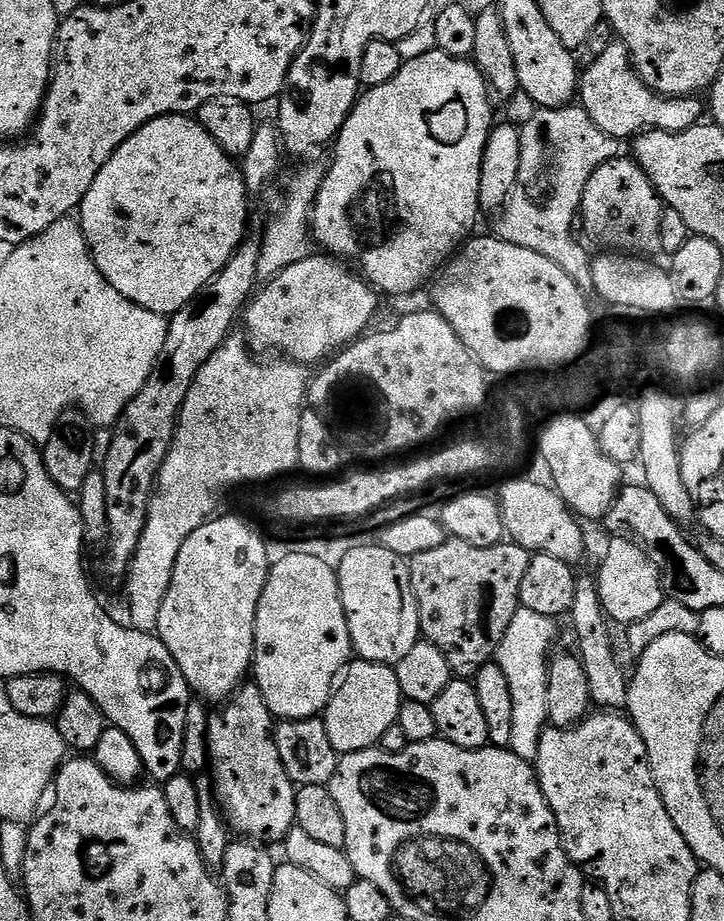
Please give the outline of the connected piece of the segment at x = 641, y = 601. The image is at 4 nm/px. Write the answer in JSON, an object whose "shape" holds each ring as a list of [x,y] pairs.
{"shape":[[[612,538],[600,564],[600,576],[597,575],[595,581],[602,598],[604,615],[617,625],[627,626],[642,618],[650,618],[650,614],[654,614],[654,610],[658,610],[666,599],[660,569],[644,553],[643,547],[631,538]]]}

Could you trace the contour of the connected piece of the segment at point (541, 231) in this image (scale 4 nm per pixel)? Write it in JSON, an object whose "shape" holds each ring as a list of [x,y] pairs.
{"shape":[[[579,106],[563,108],[540,108],[528,120],[528,125],[522,128],[521,136],[521,165],[518,169],[517,184],[508,196],[502,211],[499,213],[500,229],[498,235],[506,242],[514,242],[514,246],[526,246],[526,250],[534,250],[534,254],[542,254],[554,262],[554,266],[562,266],[570,278],[586,294],[595,293],[594,279],[591,274],[593,257],[572,237],[572,223],[578,220],[582,194],[586,190],[586,182],[590,182],[590,174],[598,170],[607,160],[615,160],[621,155],[621,141],[610,134],[598,130]]]}

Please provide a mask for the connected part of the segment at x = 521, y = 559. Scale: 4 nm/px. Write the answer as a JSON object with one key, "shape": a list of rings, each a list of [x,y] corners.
{"shape":[[[455,538],[445,539],[442,546],[426,550],[426,554],[411,557],[423,639],[446,654],[446,662],[450,662],[457,677],[475,677],[478,669],[495,657],[510,618],[520,607],[522,578],[529,559],[525,548],[511,542],[483,548]]]}

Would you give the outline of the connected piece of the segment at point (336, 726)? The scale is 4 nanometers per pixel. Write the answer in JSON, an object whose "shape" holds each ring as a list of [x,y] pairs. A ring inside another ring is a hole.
{"shape":[[[353,659],[342,673],[330,702],[324,707],[322,719],[326,734],[330,734],[330,746],[338,754],[361,752],[375,748],[388,731],[397,727],[402,697],[395,667],[375,664],[369,660]]]}

